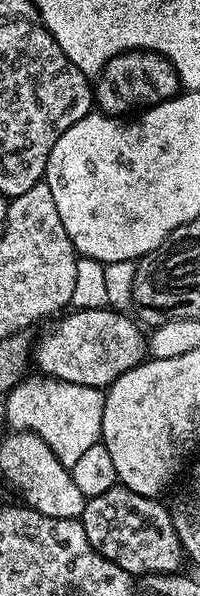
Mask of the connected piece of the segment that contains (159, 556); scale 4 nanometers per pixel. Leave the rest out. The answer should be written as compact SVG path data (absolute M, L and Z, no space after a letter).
M115 486L112 490L104 490L104 494L89 497L81 514L84 534L88 534L88 542L108 562L116 562L120 570L129 572L135 578L144 576L168 576L179 571L184 561L182 543L174 529L174 520L170 516L170 508L162 505L161 499L144 494L136 494L132 490Z

